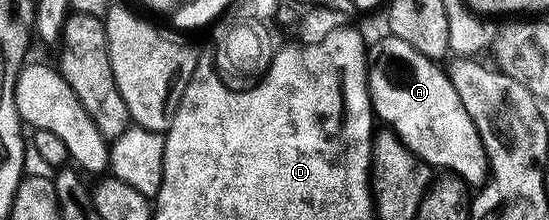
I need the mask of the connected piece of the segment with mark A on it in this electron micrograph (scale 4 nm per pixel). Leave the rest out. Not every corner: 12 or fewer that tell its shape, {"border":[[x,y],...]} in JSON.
{"border":[[386,34],[369,99],[408,151],[477,189],[489,158],[434,60]]}

